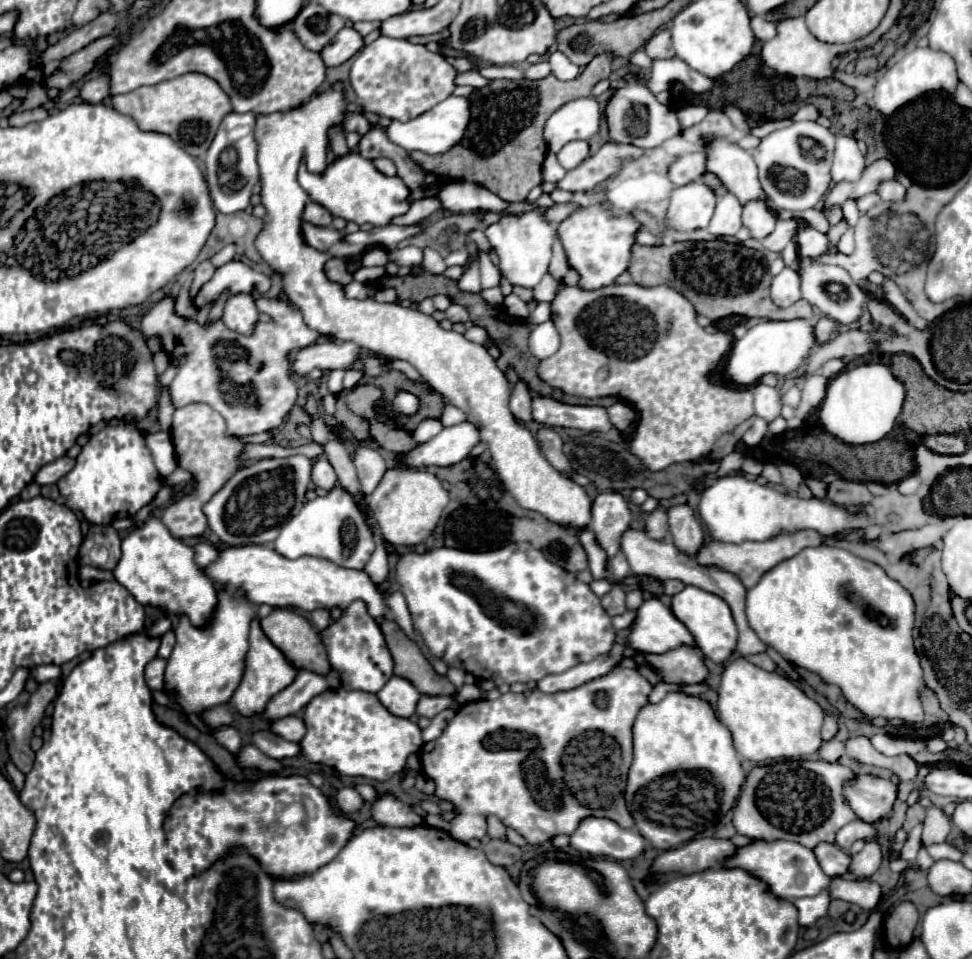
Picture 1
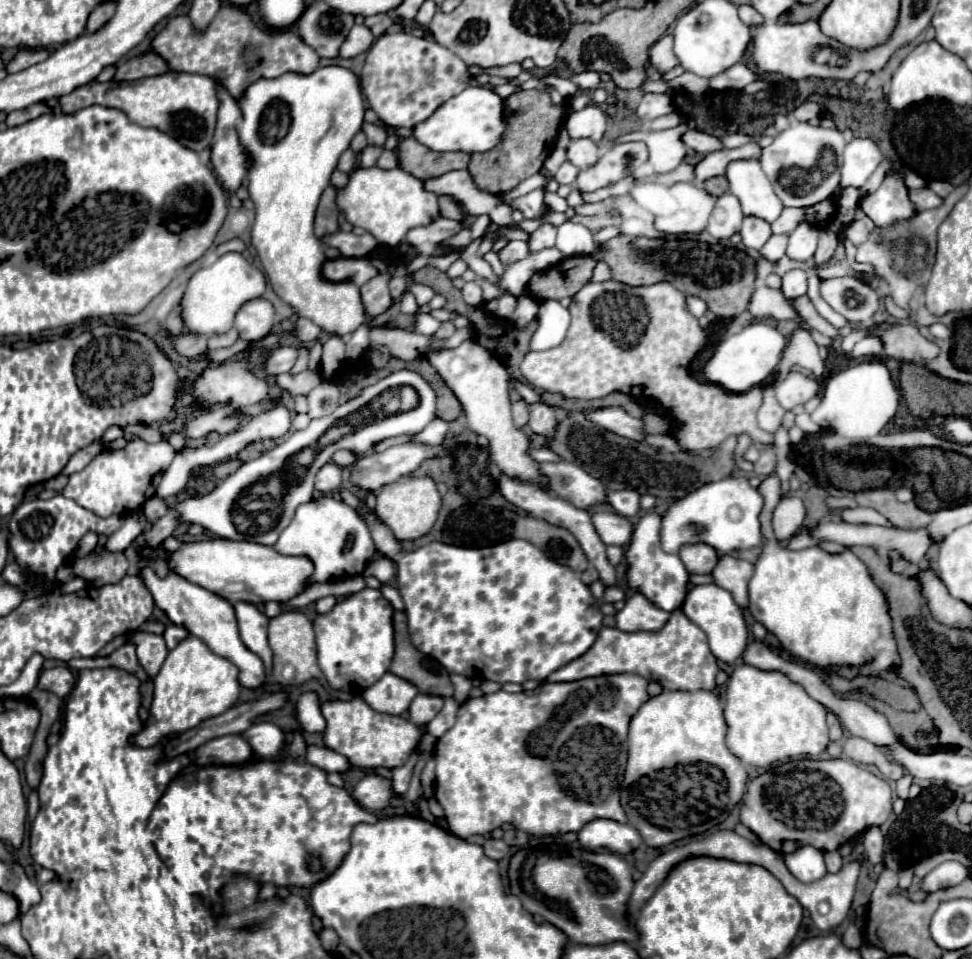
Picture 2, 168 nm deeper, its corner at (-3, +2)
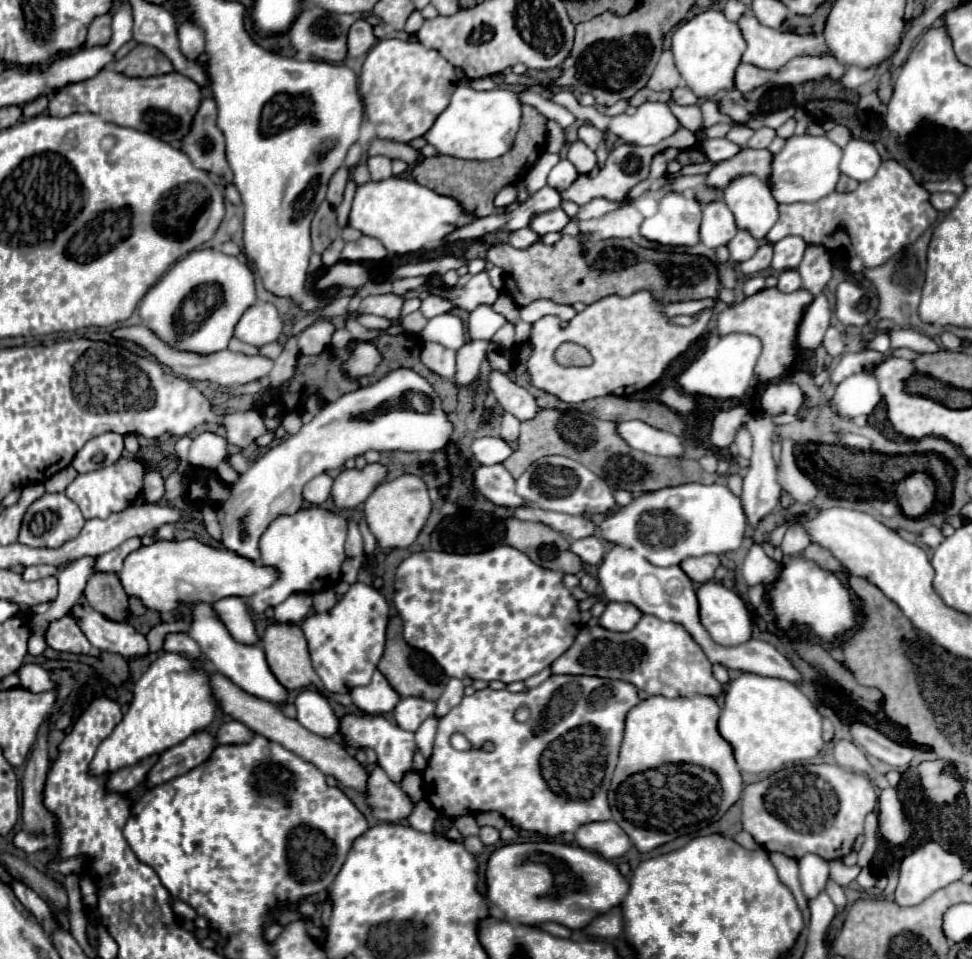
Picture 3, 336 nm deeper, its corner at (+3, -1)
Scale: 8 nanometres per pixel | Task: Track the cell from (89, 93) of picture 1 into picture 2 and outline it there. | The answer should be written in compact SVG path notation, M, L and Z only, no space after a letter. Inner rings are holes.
M146 51L118 65L114 81L136 81L150 75L162 75L166 71L168 71L168 63L158 53Z

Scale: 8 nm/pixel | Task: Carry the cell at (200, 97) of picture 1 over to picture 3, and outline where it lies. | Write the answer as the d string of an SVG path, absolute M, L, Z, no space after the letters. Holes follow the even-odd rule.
M104 68L94 78L88 78L78 84L68 84L60 92L54 92L50 96L48 110L50 116L68 116L74 114L76 108L82 108L86 112L100 114L104 120L112 124L148 132L172 146L178 146L184 134L188 134L188 130L192 128L200 102L200 86L178 72L150 78L126 78L124 74Z

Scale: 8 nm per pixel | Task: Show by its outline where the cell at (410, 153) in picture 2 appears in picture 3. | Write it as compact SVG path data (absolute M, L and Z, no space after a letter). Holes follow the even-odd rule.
M524 104L522 124L516 134L514 146L510 148L508 154L488 162L472 162L472 160L460 160L452 156L428 156L412 166L412 178L418 184L428 186L436 194L456 198L464 206L464 212L476 218L488 216L488 214L494 214L492 200L496 192L506 184L520 182L520 178L524 178L526 172L532 168L532 164L540 158L540 154L544 152L544 136L546 136L546 116L542 116L536 108Z

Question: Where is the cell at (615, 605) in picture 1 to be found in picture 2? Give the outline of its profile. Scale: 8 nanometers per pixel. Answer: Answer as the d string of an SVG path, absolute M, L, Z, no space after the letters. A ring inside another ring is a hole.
M504 473L498 477L498 489L500 489L500 493L504 495L504 499L508 499L508 501L510 501L512 505L516 505L518 509L522 509L522 511L526 511L526 513L530 513L530 515L534 515L534 517L538 517L538 519L544 519L544 521L548 521L550 525L568 529L568 531L578 539L578 543L580 543L582 551L586 553L588 561L598 569L600 581L602 581L604 585L614 585L614 583L616 583L616 571L614 571L614 567L610 565L610 561L606 559L606 547L604 547L604 543L598 539L598 533L594 531L594 525L590 523L590 513L588 513L588 511L578 509L578 507L570 507L570 503L566 503L564 499L558 499L558 497L554 497L554 495L548 495L548 493L546 493L544 489L540 489L538 485L534 485L534 483L522 483L520 479L508 477L508 475L504 475Z

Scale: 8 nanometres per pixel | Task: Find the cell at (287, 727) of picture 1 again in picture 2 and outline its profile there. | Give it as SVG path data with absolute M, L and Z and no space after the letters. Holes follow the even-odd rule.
M314 691L302 693L296 703L296 709L298 709L298 721L304 731L322 733L326 729L326 721L320 711L320 699Z

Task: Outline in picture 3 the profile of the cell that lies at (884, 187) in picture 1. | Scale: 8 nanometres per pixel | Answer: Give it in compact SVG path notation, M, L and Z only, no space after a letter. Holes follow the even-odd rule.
M944 192L944 194L932 194L930 196L930 202L932 202L932 206L936 208L936 210L940 210L940 212L948 212L948 210L952 210L952 206L956 204L956 196L954 194L948 194L948 192Z

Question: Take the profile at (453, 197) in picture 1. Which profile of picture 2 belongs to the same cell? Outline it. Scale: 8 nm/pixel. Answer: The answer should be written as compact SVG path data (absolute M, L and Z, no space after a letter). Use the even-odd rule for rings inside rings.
M542 185L538 189L534 189L532 193L516 199L512 203L512 209L524 211L526 219L538 219L540 213L542 213L542 209L544 209L544 193L546 193L546 185Z

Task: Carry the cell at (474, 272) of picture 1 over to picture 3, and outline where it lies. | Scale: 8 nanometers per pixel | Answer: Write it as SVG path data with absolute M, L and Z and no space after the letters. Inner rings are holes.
M510 184L510 186L504 186L504 190L500 190L498 194L496 194L496 200L494 200L494 206L496 208L510 208L514 204L514 184Z

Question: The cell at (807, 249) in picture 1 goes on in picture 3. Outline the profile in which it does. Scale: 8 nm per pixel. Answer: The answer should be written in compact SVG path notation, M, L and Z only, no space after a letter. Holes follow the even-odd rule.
M788 236L782 238L780 242L774 244L774 258L772 258L772 268L782 272L782 270L790 270L790 268L798 268L798 264L802 262L804 250L806 250L806 242L804 238L796 238L796 236Z

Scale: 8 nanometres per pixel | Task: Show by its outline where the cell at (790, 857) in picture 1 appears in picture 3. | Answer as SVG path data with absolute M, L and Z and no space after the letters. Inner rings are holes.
M806 854L798 860L800 884L806 898L818 896L828 880L828 862L816 854Z

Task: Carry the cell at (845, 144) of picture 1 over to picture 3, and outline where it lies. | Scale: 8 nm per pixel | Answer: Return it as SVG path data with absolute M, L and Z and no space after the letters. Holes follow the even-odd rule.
M850 140L844 148L844 156L840 162L840 172L858 180L870 180L880 168L880 156L872 142L866 140Z

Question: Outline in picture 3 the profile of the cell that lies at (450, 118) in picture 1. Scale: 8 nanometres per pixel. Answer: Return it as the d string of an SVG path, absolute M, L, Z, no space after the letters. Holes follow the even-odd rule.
M458 86L452 94L450 106L436 118L424 140L432 144L440 154L466 158L466 160L494 160L506 154L514 142L520 126L520 100L510 88L494 88L476 92L470 86Z

